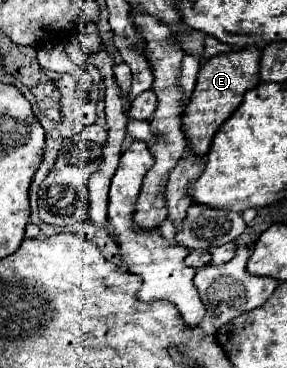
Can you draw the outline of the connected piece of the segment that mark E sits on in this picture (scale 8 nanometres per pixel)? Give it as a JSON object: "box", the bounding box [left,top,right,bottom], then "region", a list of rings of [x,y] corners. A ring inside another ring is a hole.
{"box":[183,46,261,154],"region":[[[247,46],[237,52],[217,54],[201,66],[193,96],[189,98],[183,116],[185,134],[189,134],[189,142],[193,142],[193,150],[197,150],[197,154],[205,154],[209,150],[215,132],[233,114],[233,110],[237,110],[243,94],[259,84],[259,62],[261,50],[257,46]]]}

